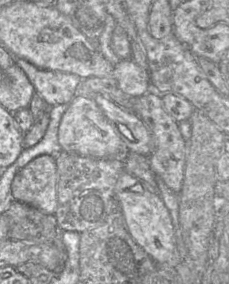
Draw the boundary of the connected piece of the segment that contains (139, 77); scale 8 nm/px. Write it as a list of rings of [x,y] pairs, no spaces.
[[[123,59],[114,66],[113,77],[125,94],[137,99],[151,90],[148,71],[132,59]]]

